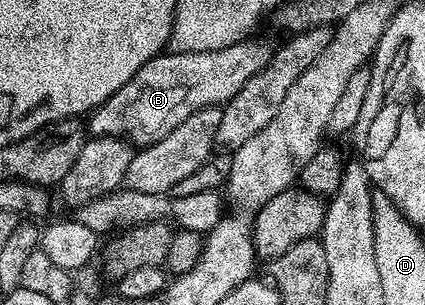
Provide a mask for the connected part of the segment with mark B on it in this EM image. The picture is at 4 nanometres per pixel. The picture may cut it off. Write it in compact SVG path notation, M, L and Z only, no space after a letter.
M255 39L237 41L232 47L216 51L192 51L191 53L163 52L144 63L116 95L93 110L88 117L88 129L96 137L121 137L141 147L151 145L168 135L188 115L201 109L221 107L230 101L274 58L271 46L261 45Z

